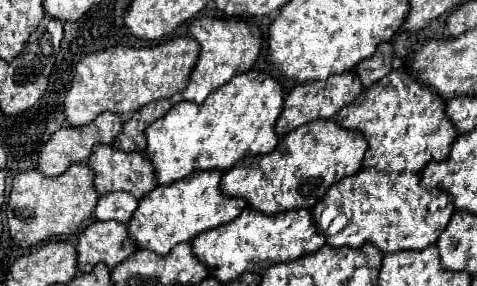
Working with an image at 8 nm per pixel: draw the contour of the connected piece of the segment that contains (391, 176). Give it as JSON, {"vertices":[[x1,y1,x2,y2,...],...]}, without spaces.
{"vertices":[[362,169,356,175,348,175,334,183,324,199,313,207,316,225,324,235,334,235,334,247,346,245,358,249,370,241,380,247,382,253,426,249,434,245,446,229,454,213,454,205,446,193,422,187,420,177,420,173,380,173,372,169]]}

